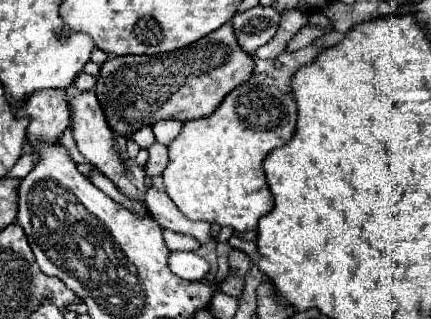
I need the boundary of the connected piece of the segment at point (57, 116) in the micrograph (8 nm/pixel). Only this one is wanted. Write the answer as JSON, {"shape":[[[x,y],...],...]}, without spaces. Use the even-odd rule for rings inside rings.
{"shape":[[[36,91],[22,107],[30,119],[30,143],[58,143],[60,135],[70,125],[70,109],[64,91]]]}

